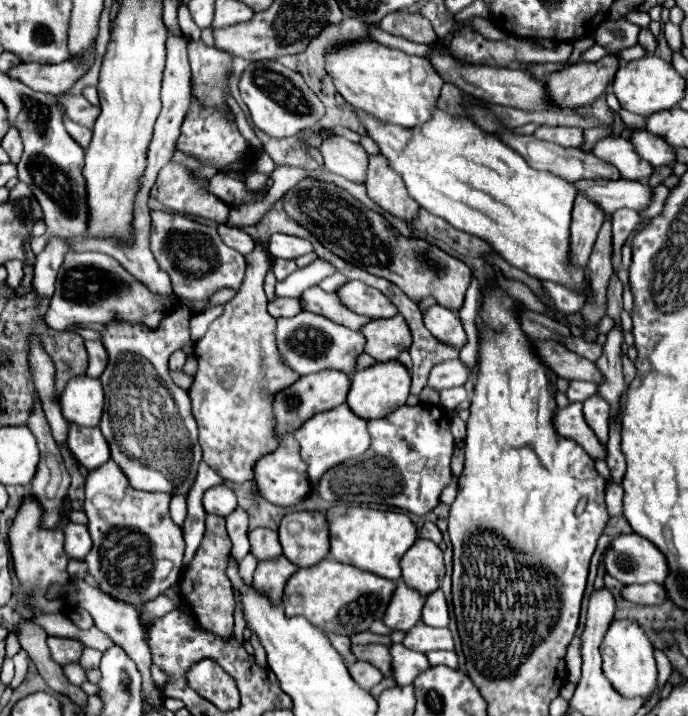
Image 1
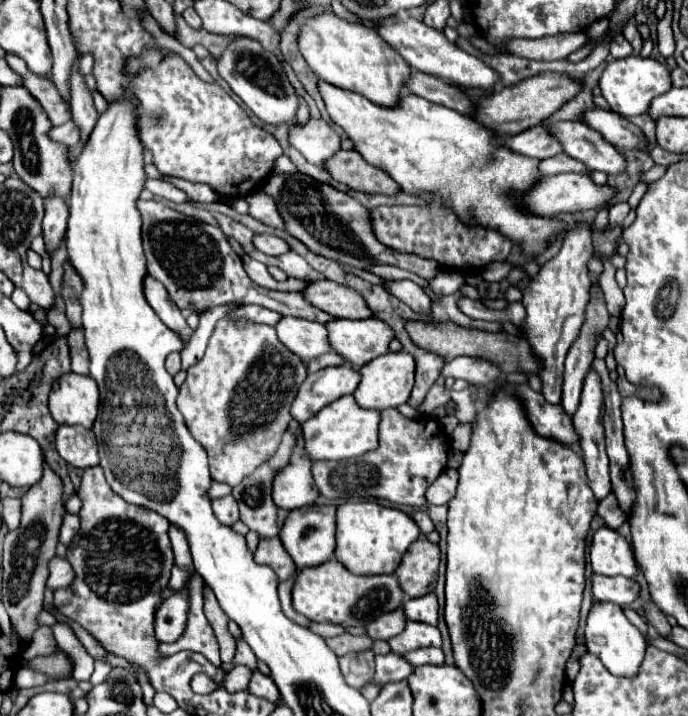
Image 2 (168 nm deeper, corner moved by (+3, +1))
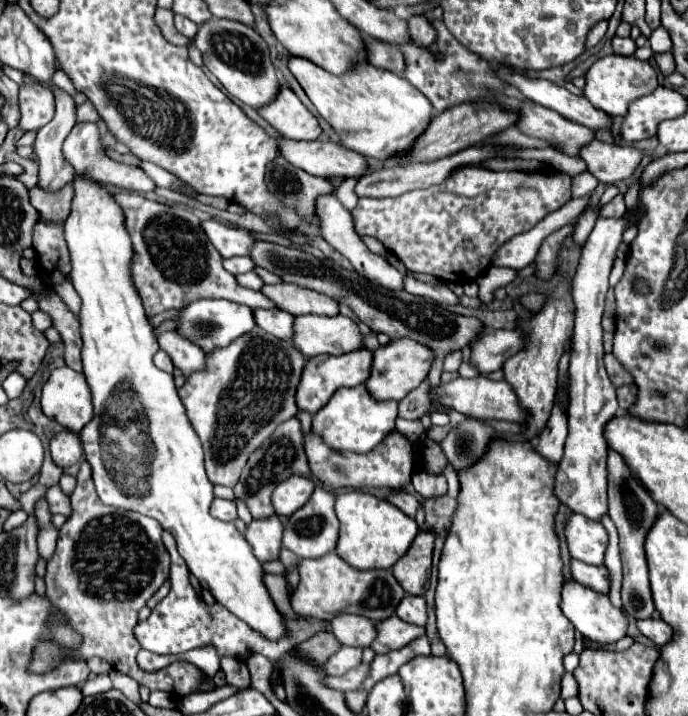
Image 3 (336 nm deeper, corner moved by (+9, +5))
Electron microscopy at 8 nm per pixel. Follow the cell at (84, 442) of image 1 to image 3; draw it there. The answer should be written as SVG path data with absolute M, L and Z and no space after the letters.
M62 431L62 433L56 433L50 441L50 453L52 453L52 459L58 467L66 469L74 463L80 461L82 457L82 443L80 443L80 435L76 433L70 433L70 431Z

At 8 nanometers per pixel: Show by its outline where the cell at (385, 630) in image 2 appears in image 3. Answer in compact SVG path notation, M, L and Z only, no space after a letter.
M340 613L330 621L330 629L336 639L348 647L368 647L376 637L374 623L362 615Z

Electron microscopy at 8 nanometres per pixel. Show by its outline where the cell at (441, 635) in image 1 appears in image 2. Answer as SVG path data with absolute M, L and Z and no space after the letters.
M408 621L406 629L400 635L388 639L388 643L394 653L404 655L420 647L442 647L442 635L438 627L418 623L418 621Z

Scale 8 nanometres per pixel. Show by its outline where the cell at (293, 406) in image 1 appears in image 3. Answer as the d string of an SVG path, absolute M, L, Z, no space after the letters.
M356 349L352 353L344 353L344 355L316 355L306 359L306 365L302 369L302 379L296 391L296 405L308 413L316 413L320 407L324 407L328 403L328 399L342 387L356 387L360 383L366 383L366 379L370 377L370 367L372 367L372 351L364 349Z

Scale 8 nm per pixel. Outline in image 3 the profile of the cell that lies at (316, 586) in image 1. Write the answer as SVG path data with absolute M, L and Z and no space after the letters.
M334 551L320 559L302 559L298 571L300 571L300 583L294 595L290 597L292 609L298 615L320 617L324 621L330 621L332 615L338 613L354 613L368 617L372 621L382 621L394 615L398 603L406 595L406 591L394 579L392 569L358 571L350 567L346 561L342 561Z

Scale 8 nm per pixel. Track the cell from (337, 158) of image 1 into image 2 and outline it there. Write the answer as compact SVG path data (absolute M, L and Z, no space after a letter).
M310 119L306 125L292 127L290 143L316 167L326 167L326 161L340 149L338 133L322 119Z

